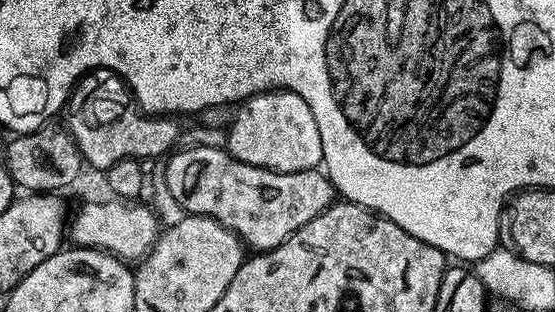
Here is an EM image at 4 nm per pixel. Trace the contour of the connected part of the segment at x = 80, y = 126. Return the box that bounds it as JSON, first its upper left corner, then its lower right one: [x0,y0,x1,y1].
[63,68,183,170]

